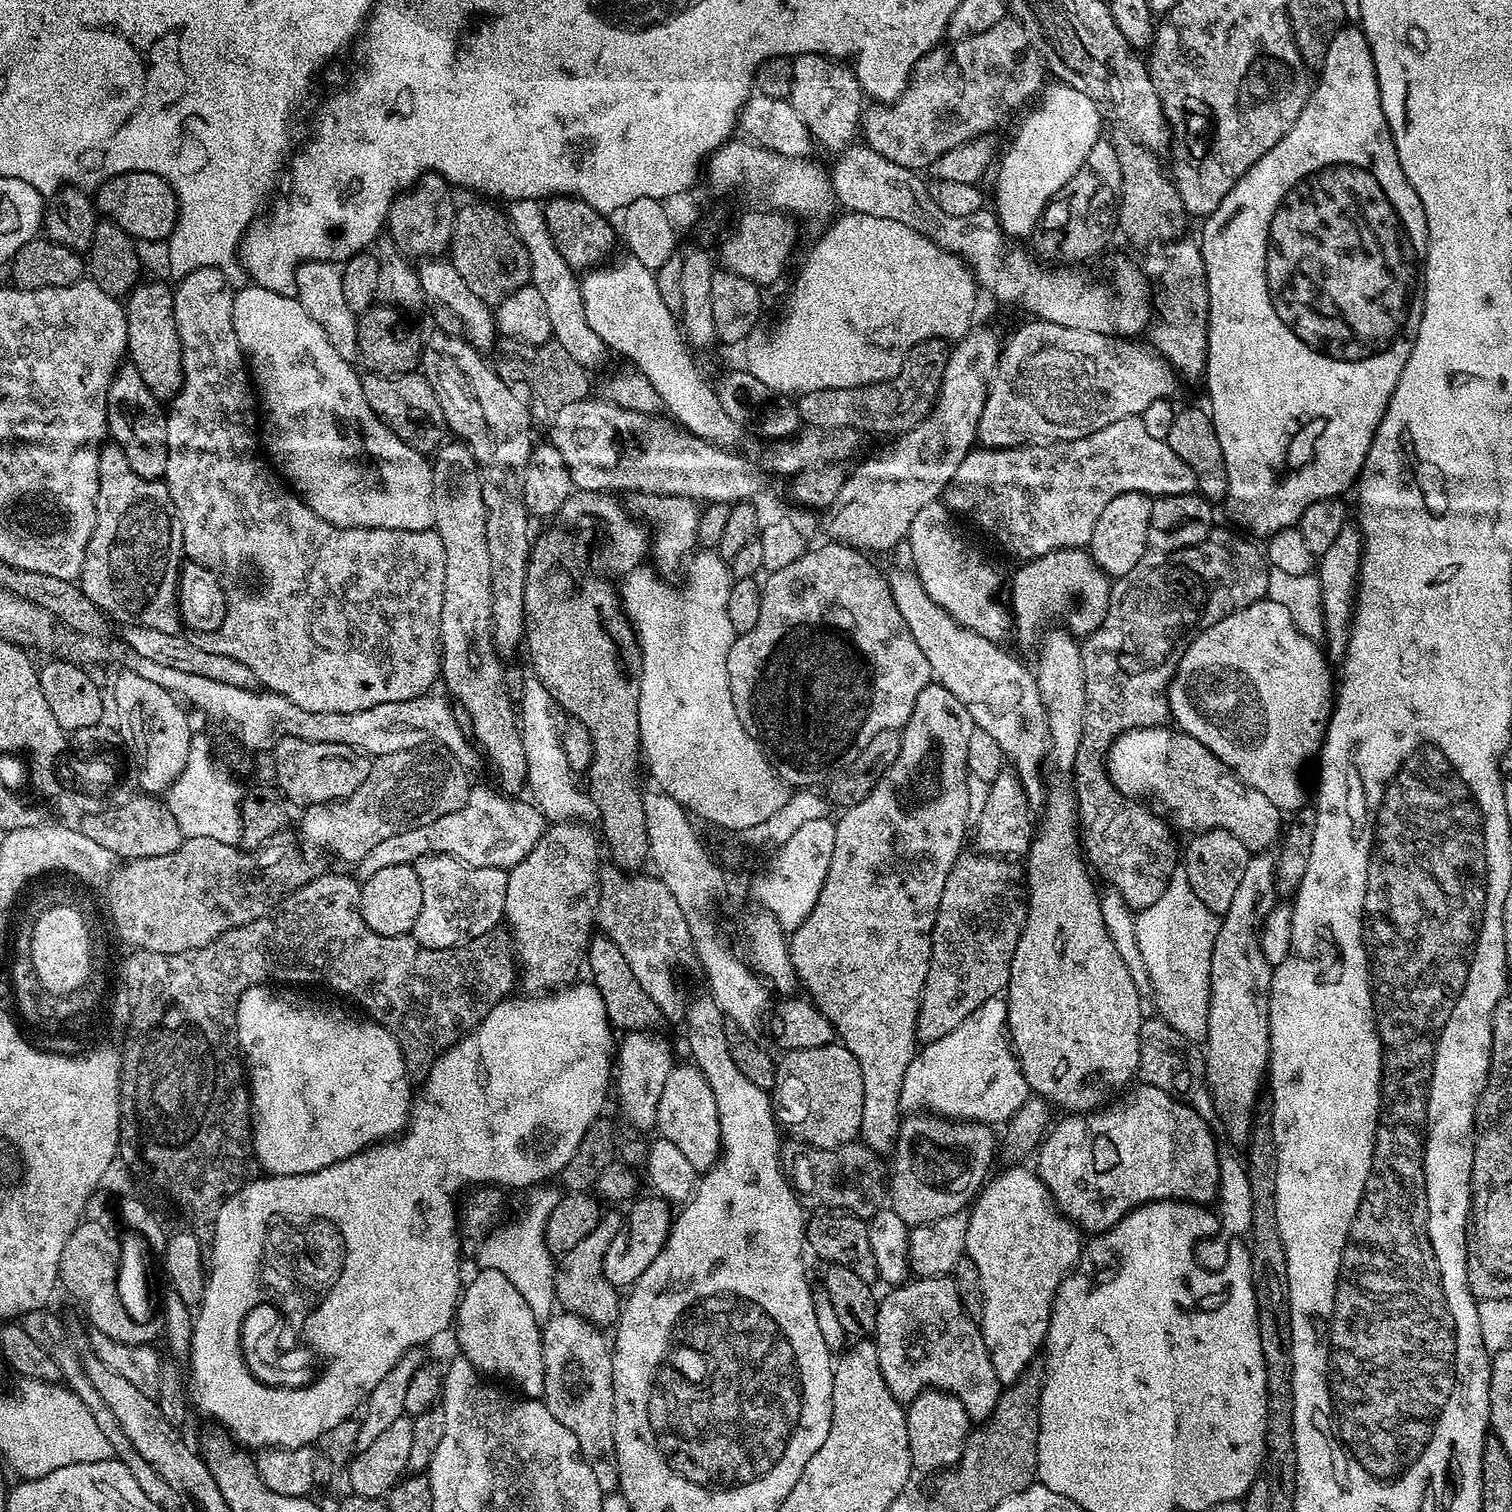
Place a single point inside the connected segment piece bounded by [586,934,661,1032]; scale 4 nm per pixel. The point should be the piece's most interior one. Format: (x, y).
(629, 1008)

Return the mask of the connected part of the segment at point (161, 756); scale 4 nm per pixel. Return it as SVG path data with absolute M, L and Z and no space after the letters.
M133 672L121 673L112 684L112 700L116 703L116 720L120 723L118 735L138 769L137 785L148 794L167 793L186 766L193 725L188 725L185 709L172 693Z

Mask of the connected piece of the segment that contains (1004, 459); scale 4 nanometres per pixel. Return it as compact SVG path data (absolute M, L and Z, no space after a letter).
M1127 416L1118 418L1118 422L1110 422L1110 426L1102 426L1102 430L1094 430L1094 434L1086 434L1086 438L1077 440L1058 440L1055 442L1033 442L1025 444L1019 448L986 448L976 446L963 458L961 466L954 473L954 478L943 492L943 503L947 504L953 513L961 512L964 516L969 516L982 531L988 536L993 536L1006 551L1012 556L1017 556L1017 561L1027 562L1036 559L1037 556L1045 556L1047 552L1053 552L1059 548L1084 548L1090 542L1090 534L1094 534L1094 522L1098 522L1098 517L1102 514L1102 509L1106 507L1113 498L1118 498L1118 494L1130 494L1131 492L1141 492L1153 498L1162 496L1190 496L1196 492L1196 479L1194 470L1170 450L1167 440L1150 438L1146 434L1146 426L1138 416Z

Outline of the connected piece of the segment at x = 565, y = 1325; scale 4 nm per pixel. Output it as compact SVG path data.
M557 1311L542 1325L542 1362L544 1363L544 1395L545 1406L578 1438L580 1453L586 1458L600 1456L591 1461L594 1478L598 1478L601 1493L612 1494L618 1488L618 1474L616 1473L614 1450L614 1374L612 1373L612 1350L609 1341L599 1327L593 1326L588 1320L576 1316L572 1312Z

